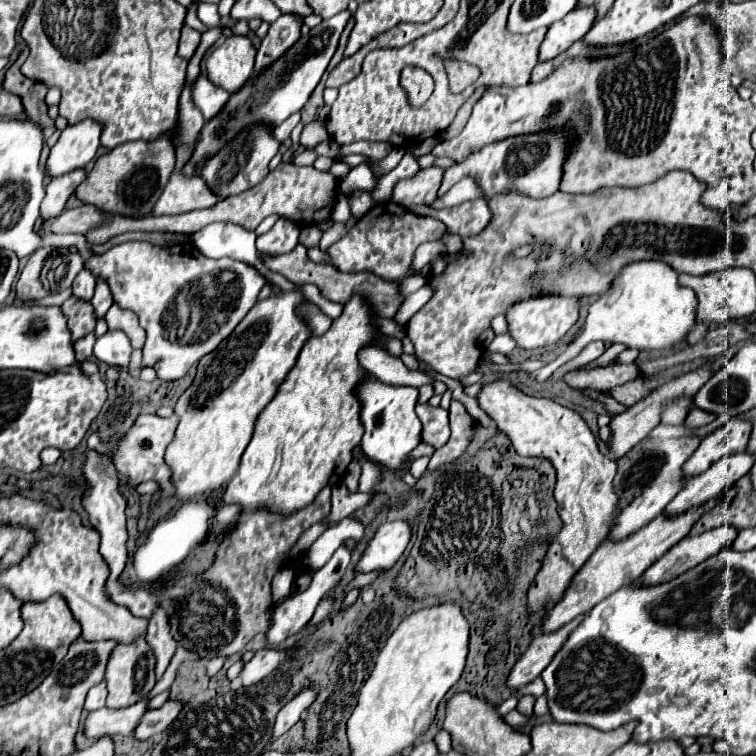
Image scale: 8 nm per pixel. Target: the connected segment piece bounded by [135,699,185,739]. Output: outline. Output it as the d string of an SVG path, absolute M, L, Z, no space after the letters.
M167 701L163 707L159 709L153 709L145 715L145 719L141 719L141 725L137 725L135 729L135 737L139 739L149 739L149 737L155 737L159 733L163 733L175 719L177 715L181 713L181 709L185 707L183 701Z

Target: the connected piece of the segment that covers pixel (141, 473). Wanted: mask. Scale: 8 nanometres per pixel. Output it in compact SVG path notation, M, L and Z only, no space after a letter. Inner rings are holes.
M141 413L135 423L129 427L129 431L113 445L109 447L107 441L101 439L99 433L91 433L87 443L91 449L99 451L99 453L111 453L113 455L113 465L121 475L129 477L129 483L137 485L141 481L155 481L159 485L159 493L161 497L169 497L171 495L171 469L167 467L167 463L163 461L165 449L167 445L173 441L175 437L175 429L177 429L177 417L159 417L159 415L145 415Z

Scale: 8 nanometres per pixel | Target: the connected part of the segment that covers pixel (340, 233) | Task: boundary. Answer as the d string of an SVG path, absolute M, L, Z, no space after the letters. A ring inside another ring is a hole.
M351 217L345 224L334 222L333 226L323 233L319 243L320 249L323 251L327 250L334 242L347 234L357 221L358 220L356 218Z

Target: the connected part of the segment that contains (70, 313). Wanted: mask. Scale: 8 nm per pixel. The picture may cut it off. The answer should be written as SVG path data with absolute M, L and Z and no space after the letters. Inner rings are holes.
M81 297L67 299L61 309L69 317L69 327L73 329L73 341L93 331L93 305L91 301L81 301Z

